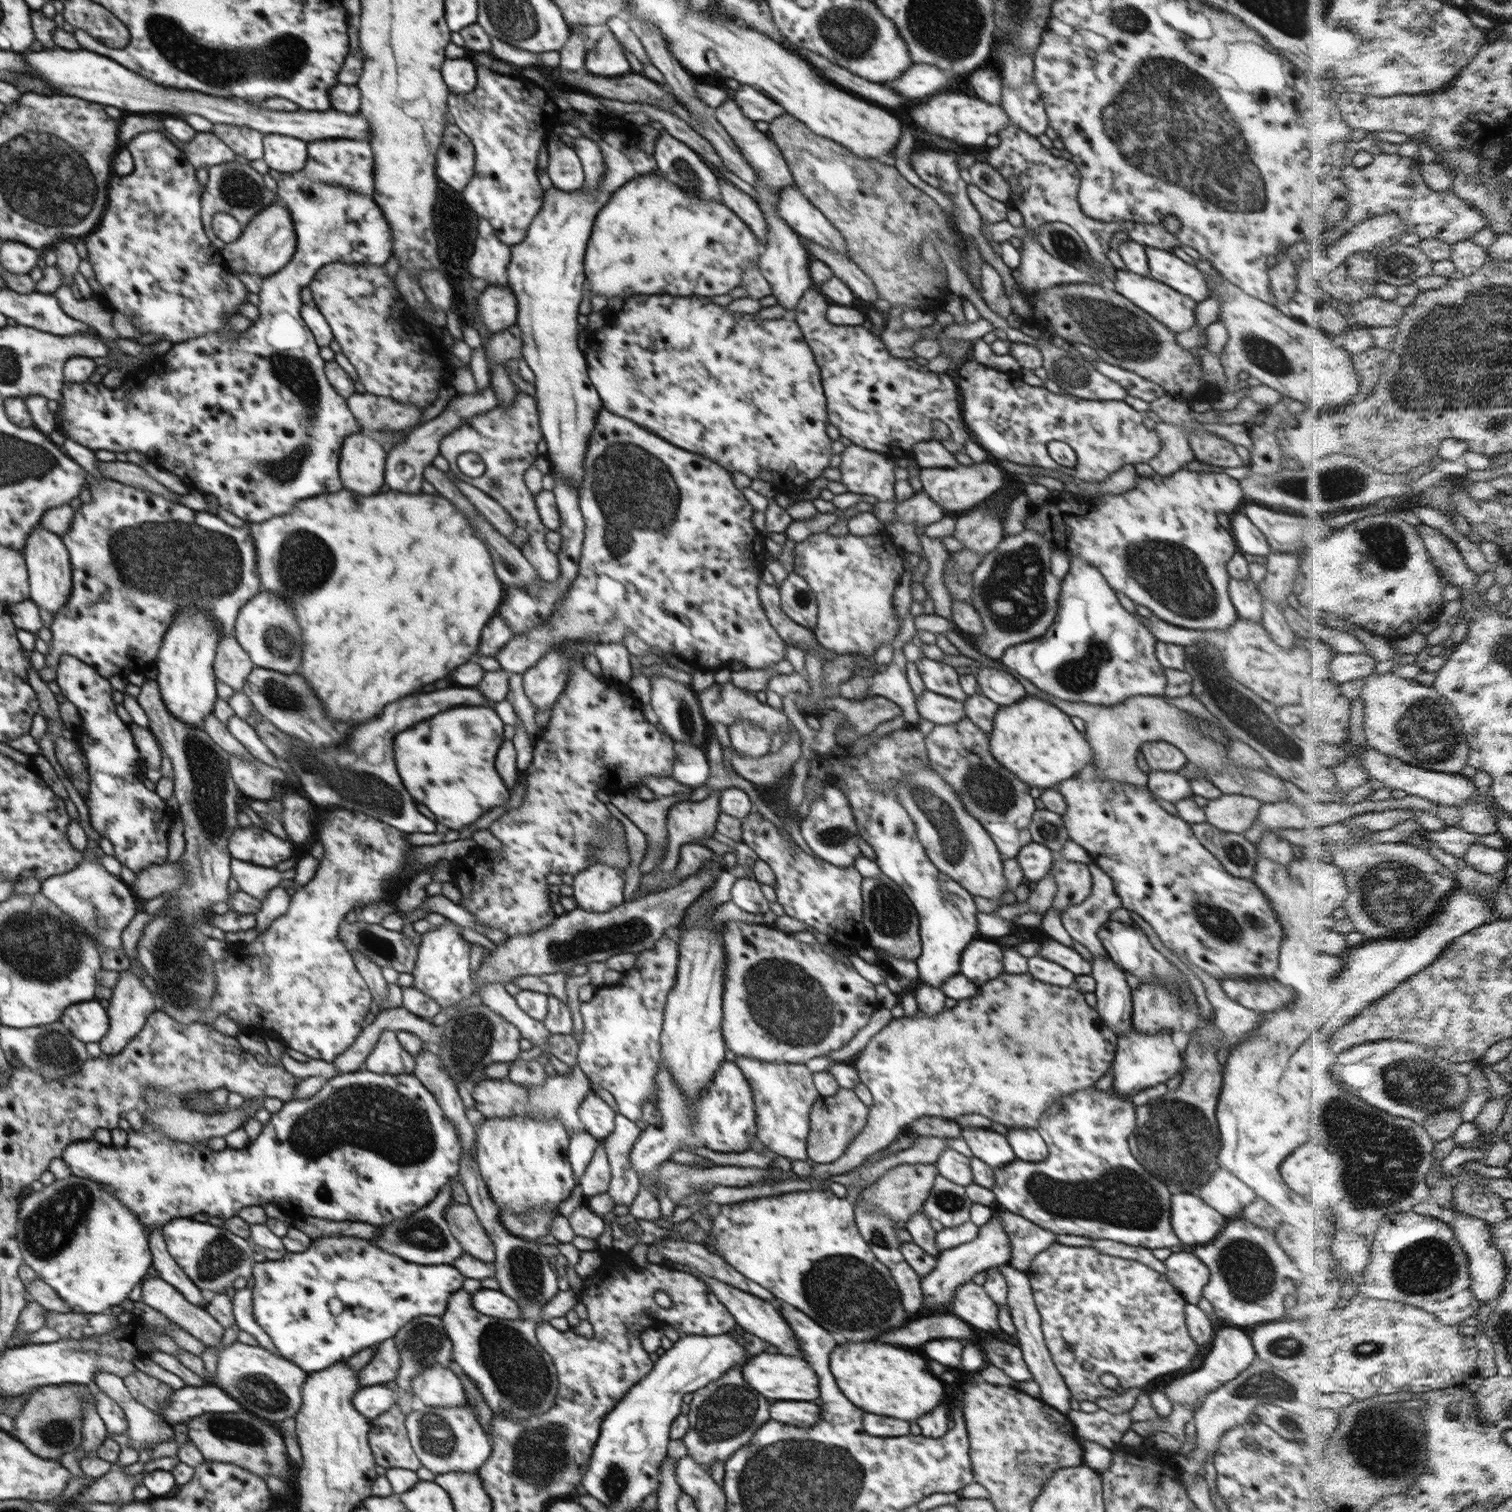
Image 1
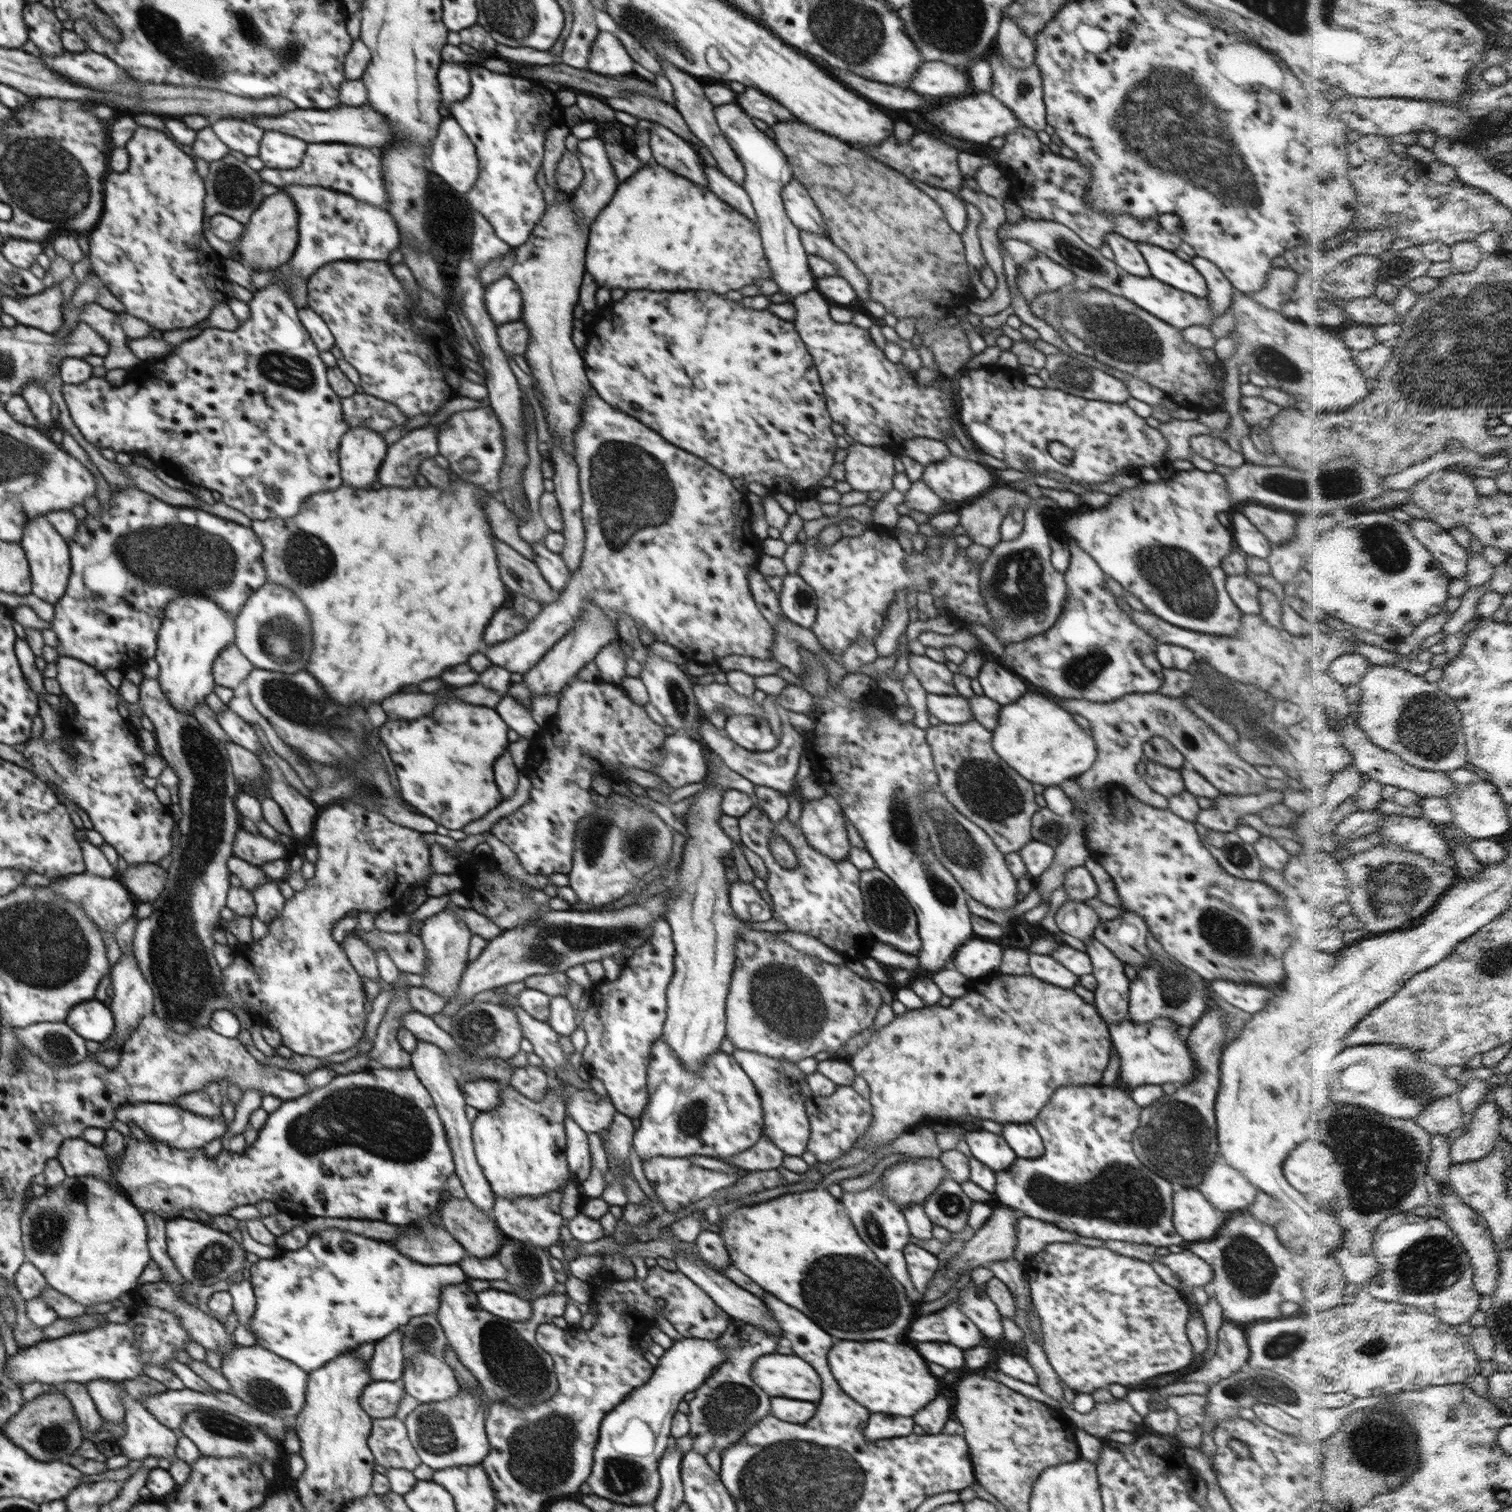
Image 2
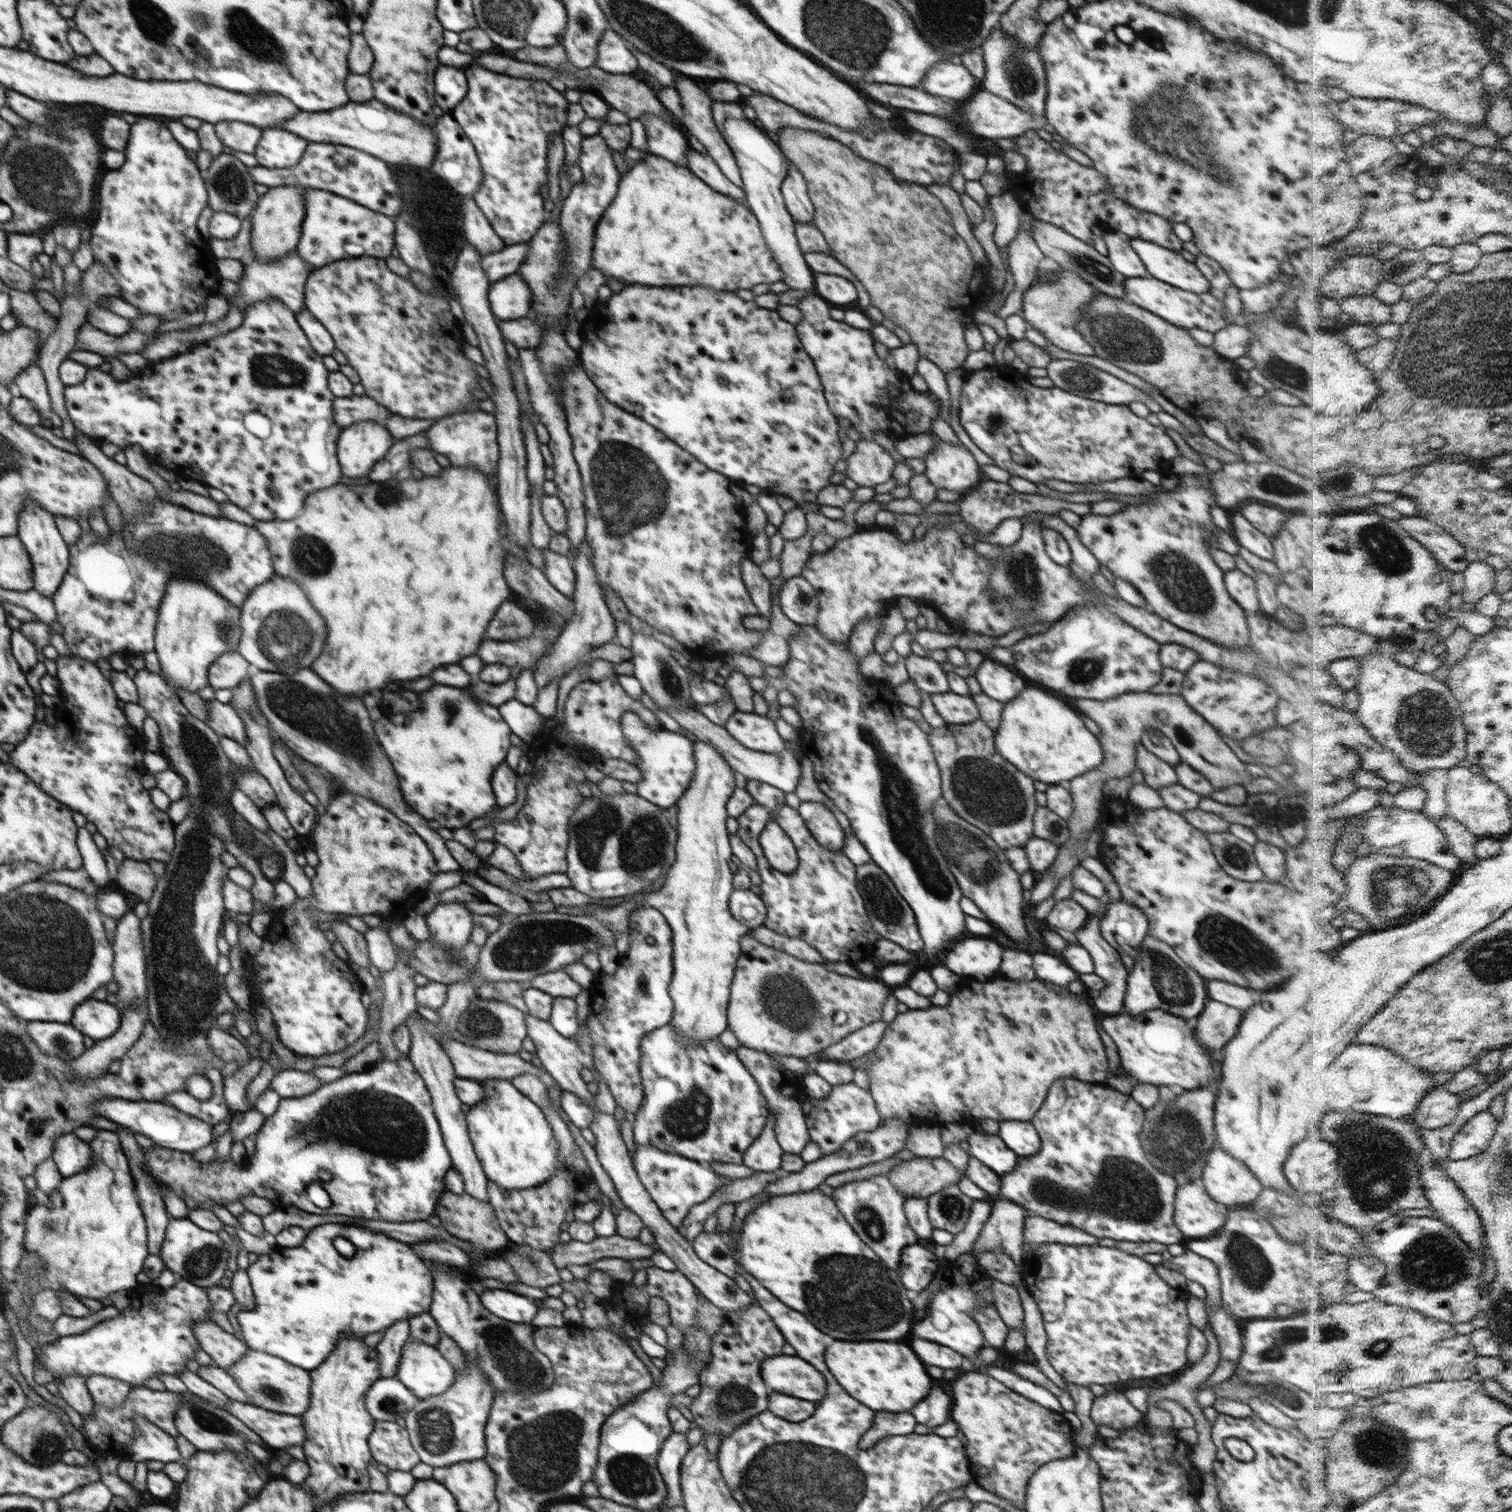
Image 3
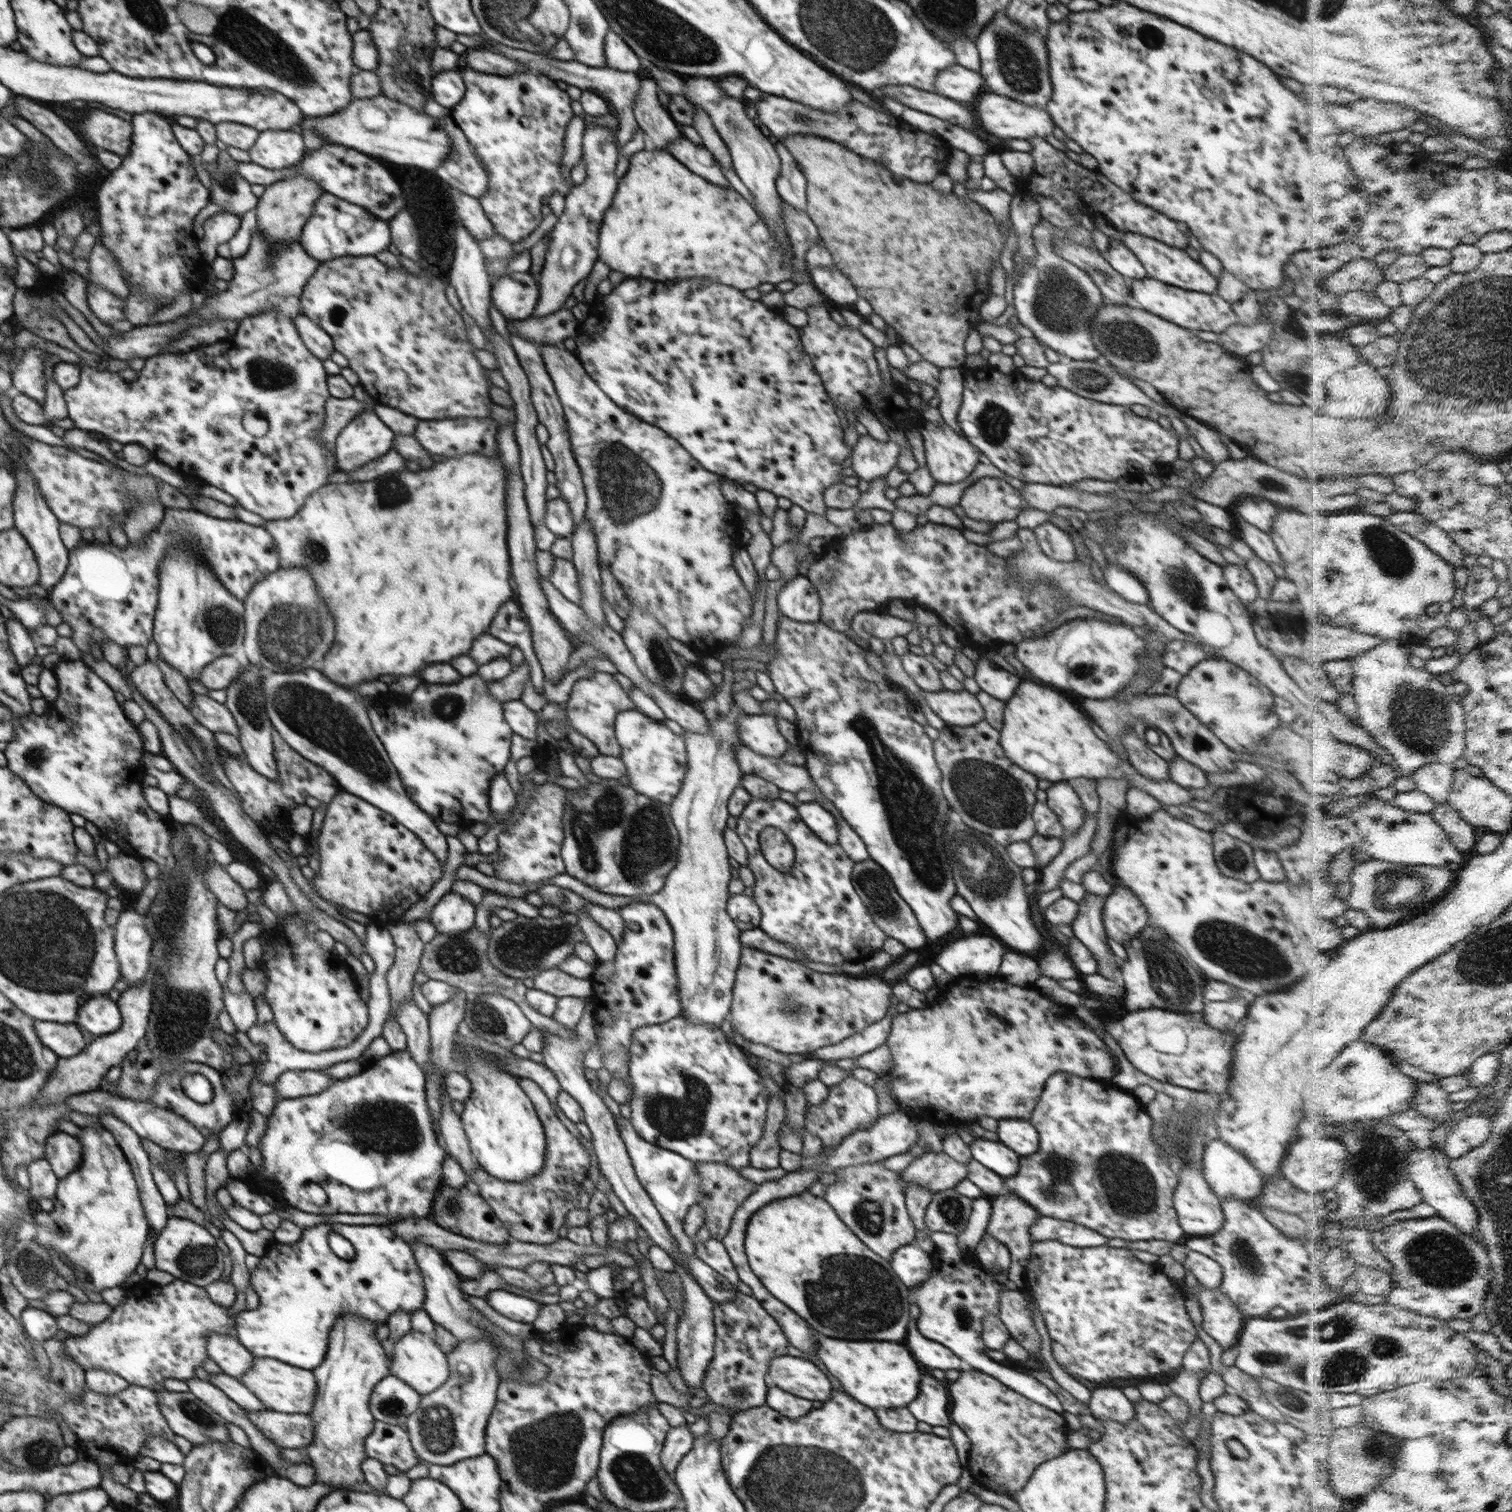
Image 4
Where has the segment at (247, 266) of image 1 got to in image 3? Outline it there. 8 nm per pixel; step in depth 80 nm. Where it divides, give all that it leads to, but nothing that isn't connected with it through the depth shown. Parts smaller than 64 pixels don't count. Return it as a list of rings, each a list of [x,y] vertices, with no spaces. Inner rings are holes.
[[[297,184],[269,187],[269,191],[259,197],[251,213],[251,249],[255,258],[262,262],[274,262],[297,250],[301,235],[301,224],[306,215],[305,187]]]

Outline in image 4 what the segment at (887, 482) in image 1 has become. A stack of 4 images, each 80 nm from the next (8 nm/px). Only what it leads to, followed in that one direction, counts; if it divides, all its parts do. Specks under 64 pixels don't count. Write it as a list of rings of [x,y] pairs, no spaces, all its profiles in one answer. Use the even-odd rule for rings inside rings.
[[[870,435],[860,436],[852,449],[851,474],[869,484],[886,477],[897,466],[900,446],[888,441],[881,443]]]

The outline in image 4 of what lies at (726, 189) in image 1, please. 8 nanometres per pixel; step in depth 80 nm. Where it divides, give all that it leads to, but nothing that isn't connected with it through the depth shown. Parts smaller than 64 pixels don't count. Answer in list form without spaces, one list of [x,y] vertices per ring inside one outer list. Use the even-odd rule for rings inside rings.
[[[684,135],[669,144],[668,152],[683,162],[691,171],[706,178],[708,182],[720,186],[731,186],[713,154],[704,146],[694,145]]]

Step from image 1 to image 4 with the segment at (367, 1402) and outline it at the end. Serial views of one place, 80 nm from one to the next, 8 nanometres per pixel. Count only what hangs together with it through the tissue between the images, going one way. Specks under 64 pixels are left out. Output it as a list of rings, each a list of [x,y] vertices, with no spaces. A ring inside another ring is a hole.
[[[392,1375],[374,1386],[370,1398],[371,1412],[377,1421],[402,1426],[420,1405],[423,1396]]]

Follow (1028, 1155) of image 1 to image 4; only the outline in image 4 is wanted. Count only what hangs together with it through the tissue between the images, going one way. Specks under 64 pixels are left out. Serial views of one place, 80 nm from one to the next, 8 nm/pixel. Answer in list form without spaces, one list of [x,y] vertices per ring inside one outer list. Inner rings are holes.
[[[999,1119],[996,1134],[1019,1155],[1028,1156],[1039,1149],[1038,1131],[1027,1119]]]

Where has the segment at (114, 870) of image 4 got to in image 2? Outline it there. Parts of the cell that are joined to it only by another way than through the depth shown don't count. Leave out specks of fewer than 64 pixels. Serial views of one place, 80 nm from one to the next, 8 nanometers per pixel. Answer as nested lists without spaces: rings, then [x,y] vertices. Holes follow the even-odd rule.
[[[156,863],[128,865],[126,873],[118,873],[117,878],[132,897],[137,897],[142,903],[156,901],[168,881],[167,870]]]

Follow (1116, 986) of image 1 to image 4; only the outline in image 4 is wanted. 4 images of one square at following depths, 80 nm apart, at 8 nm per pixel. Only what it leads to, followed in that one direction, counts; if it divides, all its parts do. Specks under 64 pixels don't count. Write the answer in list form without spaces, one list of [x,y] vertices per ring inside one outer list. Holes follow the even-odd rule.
[[[1086,892],[1082,903],[1078,903],[1078,915],[1071,926],[1075,937],[1094,955],[1097,972],[1104,978],[1121,982],[1121,961],[1114,956],[1106,941],[1102,919],[1104,901],[1105,898]]]

